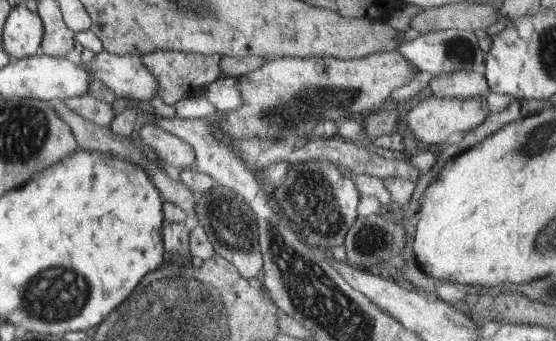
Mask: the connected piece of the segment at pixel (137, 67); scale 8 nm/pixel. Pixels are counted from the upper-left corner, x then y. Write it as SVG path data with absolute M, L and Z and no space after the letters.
M96 53L89 70L92 78L112 88L116 98L126 97L138 102L158 98L156 77L144 67L141 55Z

